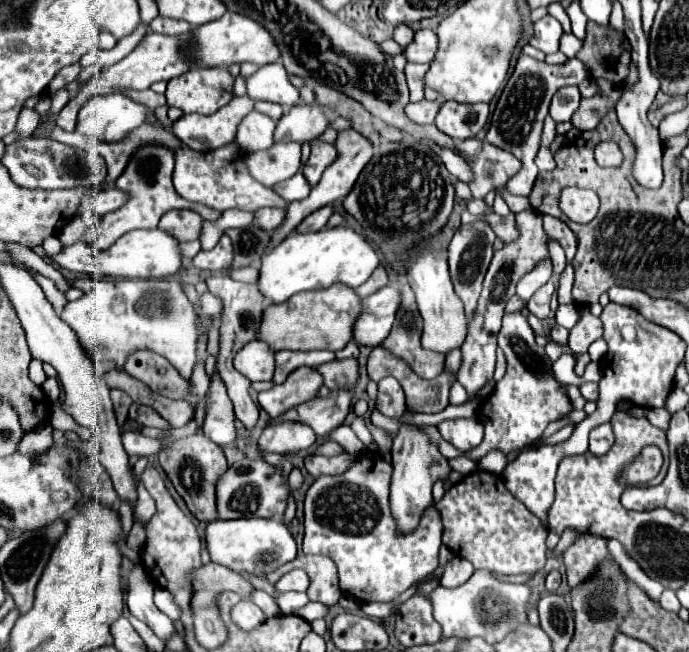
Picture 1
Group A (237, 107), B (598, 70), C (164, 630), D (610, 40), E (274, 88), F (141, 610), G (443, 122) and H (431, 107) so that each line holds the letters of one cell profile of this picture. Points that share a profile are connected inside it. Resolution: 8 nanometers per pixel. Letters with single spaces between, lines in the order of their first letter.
A
B D
C F
E
G
H

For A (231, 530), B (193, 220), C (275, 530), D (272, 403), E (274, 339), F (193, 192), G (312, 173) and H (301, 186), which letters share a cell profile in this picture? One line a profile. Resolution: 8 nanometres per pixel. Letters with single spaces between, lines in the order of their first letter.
A C
B
D
E
F
G
H

